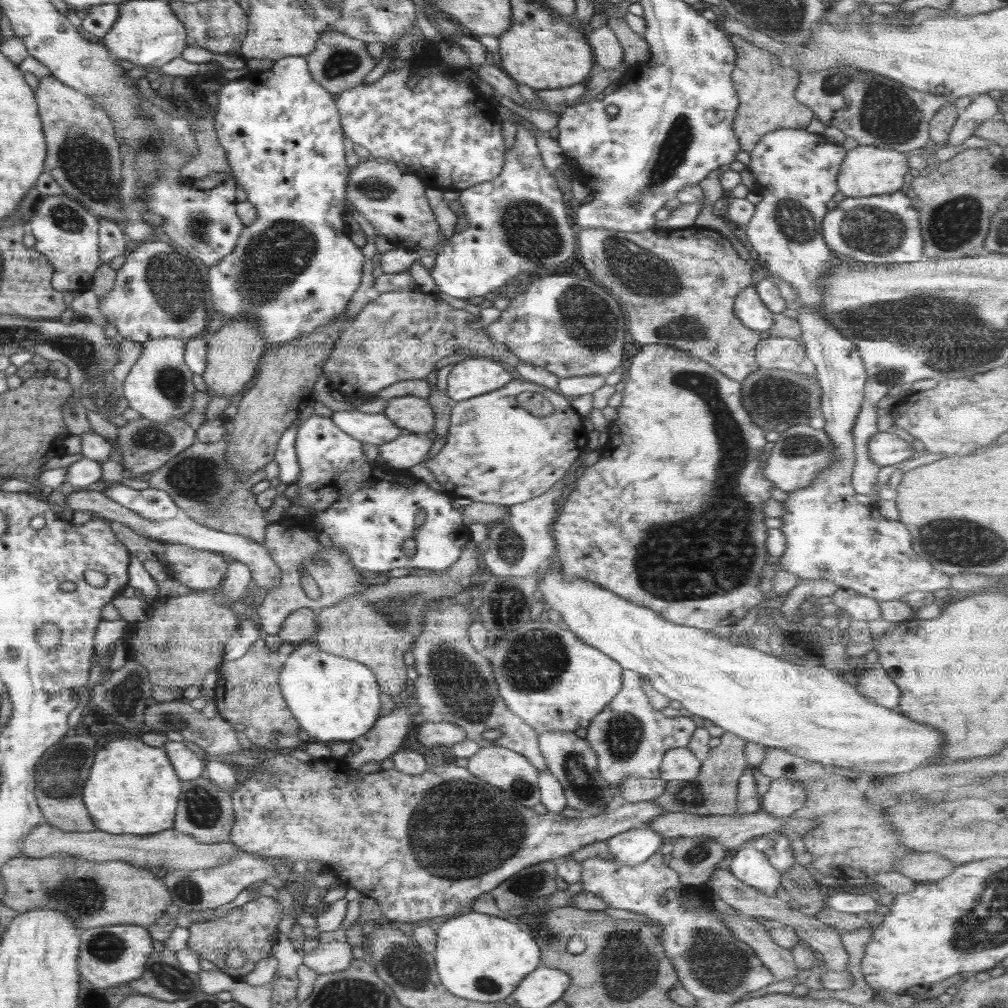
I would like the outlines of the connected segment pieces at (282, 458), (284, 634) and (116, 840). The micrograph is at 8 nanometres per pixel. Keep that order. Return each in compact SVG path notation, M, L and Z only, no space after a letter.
M292 422L286 428L286 432L278 440L278 446L273 458L279 466L278 478L285 485L296 483L300 477L301 468L298 464L298 457L295 451L296 431L298 431L298 427L300 425Z
M311 608L294 610L292 614L288 615L277 635L283 642L290 642L295 645L312 641L317 631L317 624L315 623L317 615L318 611Z
M42 822L32 829L24 838L22 854L30 858L50 857L53 859L60 853L72 853L78 858L92 860L92 862L106 862L106 860L120 860L143 868L150 866L166 866L169 870L186 869L198 870L216 868L244 853L236 848L229 840L222 843L206 844L198 842L190 834L184 834L174 828L162 830L156 834L135 836L134 834L110 834L92 830L90 832L67 833L59 828Z

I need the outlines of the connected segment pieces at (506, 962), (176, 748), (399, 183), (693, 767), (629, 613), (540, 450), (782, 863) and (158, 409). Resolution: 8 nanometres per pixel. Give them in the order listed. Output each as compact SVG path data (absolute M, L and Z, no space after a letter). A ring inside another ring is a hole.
M472 910L472 914L458 914L458 918L449 918L436 932L437 945L433 951L435 965L440 982L452 994L480 1002L504 1001L511 996L520 981L541 964L541 949L532 936L532 932L524 930L517 923L506 919L478 913Z
M166 742L164 750L181 781L190 781L204 775L207 759L199 758L182 742Z
M375 159L361 160L360 164L349 170L345 197L374 227L376 233L382 233L388 241L417 244L417 247L428 249L433 249L438 244L443 247L447 239L429 206L426 189L415 174L401 171L394 161L383 164Z
M687 747L667 751L660 765L660 778L664 780L692 780L702 763Z
M552 560L538 570L537 573L542 575L538 579L538 592L542 592L548 606L562 612L562 620L584 644L617 660L623 670L636 672L647 679L659 694L680 702L687 712L713 722L747 742L781 749L828 768L839 766L852 769L869 782L883 775L913 771L920 764L930 762L938 752L938 732L906 720L897 710L890 711L870 703L857 692L847 675L842 678L837 671L826 669L823 665L790 664L786 660L778 660L778 656L748 648L748 644L740 646L741 642L734 638L726 639L712 631L668 622L654 609L628 602L602 585L590 582L588 578L566 580L566 575L558 568L557 562Z
M517 376L498 390L455 402L451 410L446 443L432 459L426 461L425 465L434 475L436 482L444 488L443 492L446 495L510 507L544 494L556 481L564 477L578 455L587 449L589 432L584 427L583 421L584 416L576 412L571 405L571 398ZM520 392L542 394L552 402L554 411L545 417L530 414L516 402L516 396Z
M779 832L766 833L755 837L753 846L756 850L764 852L766 858L770 860L770 864L781 875L786 870L790 870L790 866L796 863L794 852L792 852L792 841L786 838L786 836L779 834Z
M165 337L142 345L142 354L123 382L128 406L139 412L142 417L160 424L168 424L174 420L184 421L184 416L192 412L192 400L194 392L197 391L192 382L193 372L184 360L186 342L178 338Z

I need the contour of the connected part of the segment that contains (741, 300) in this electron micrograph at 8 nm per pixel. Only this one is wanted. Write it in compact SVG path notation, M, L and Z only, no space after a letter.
M752 285L736 295L734 314L743 326L758 333L767 331L774 325L774 313L762 302L756 287Z

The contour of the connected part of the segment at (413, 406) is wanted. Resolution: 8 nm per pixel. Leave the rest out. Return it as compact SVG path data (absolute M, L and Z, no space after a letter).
M421 396L394 397L383 412L394 425L412 433L431 435L435 424L432 405Z

